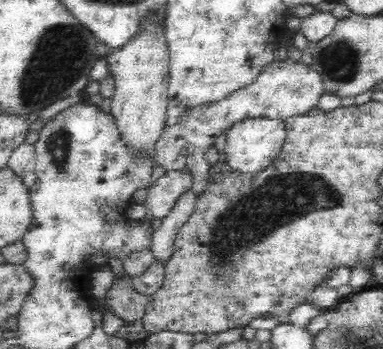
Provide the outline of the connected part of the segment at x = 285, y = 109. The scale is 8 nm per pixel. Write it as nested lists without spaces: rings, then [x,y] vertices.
[[[302,60],[271,61],[261,69],[250,84],[232,91],[222,100],[202,103],[188,107],[176,119],[175,125],[166,125],[164,135],[155,143],[155,161],[168,172],[188,172],[192,177],[192,190],[199,195],[206,186],[209,176],[209,162],[206,151],[215,143],[215,139],[227,132],[235,123],[244,119],[267,118],[286,120],[290,117],[305,115],[315,109],[324,85],[319,72],[314,71]]]

